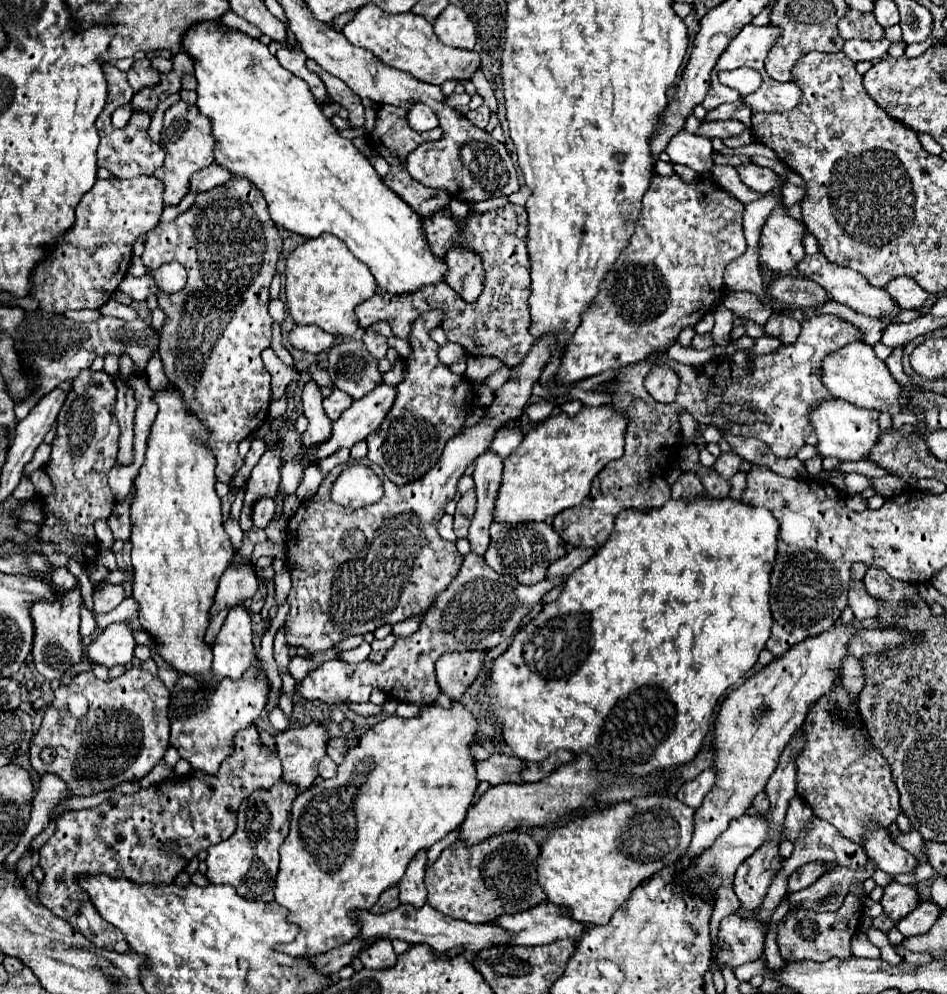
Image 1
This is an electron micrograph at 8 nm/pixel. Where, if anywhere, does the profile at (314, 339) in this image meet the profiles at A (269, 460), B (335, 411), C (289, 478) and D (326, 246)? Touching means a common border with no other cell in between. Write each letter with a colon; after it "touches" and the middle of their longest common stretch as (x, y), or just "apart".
A: apart
B: apart
C: apart
D: touches (319, 328)

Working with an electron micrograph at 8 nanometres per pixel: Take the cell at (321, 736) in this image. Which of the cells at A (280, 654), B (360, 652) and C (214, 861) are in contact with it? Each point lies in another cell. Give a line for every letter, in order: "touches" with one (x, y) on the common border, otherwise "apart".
A: apart
B: apart
C: touches (291, 783)

